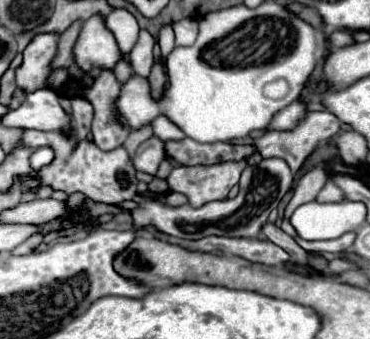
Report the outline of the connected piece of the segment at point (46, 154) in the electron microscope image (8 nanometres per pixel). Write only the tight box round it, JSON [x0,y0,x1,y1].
[30,148,54,170]

